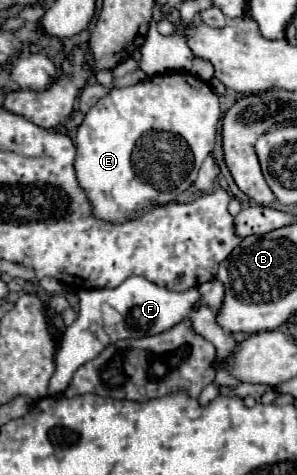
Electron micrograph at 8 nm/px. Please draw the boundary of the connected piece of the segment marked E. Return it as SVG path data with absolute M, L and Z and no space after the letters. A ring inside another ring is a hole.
M187 71L153 75L137 85L113 89L109 95L101 97L85 115L75 139L77 179L93 203L95 215L111 223L123 223L141 217L155 205L175 201L193 185L203 159L213 151L219 119L221 109L217 95L207 81ZM179 137L189 145L189 151L183 151Z

